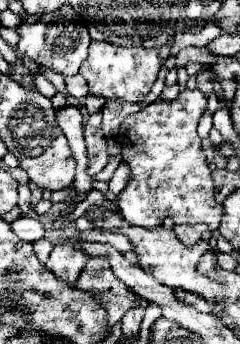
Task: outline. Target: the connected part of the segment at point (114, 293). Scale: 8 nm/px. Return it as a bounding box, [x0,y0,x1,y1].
[77,268,139,324]

